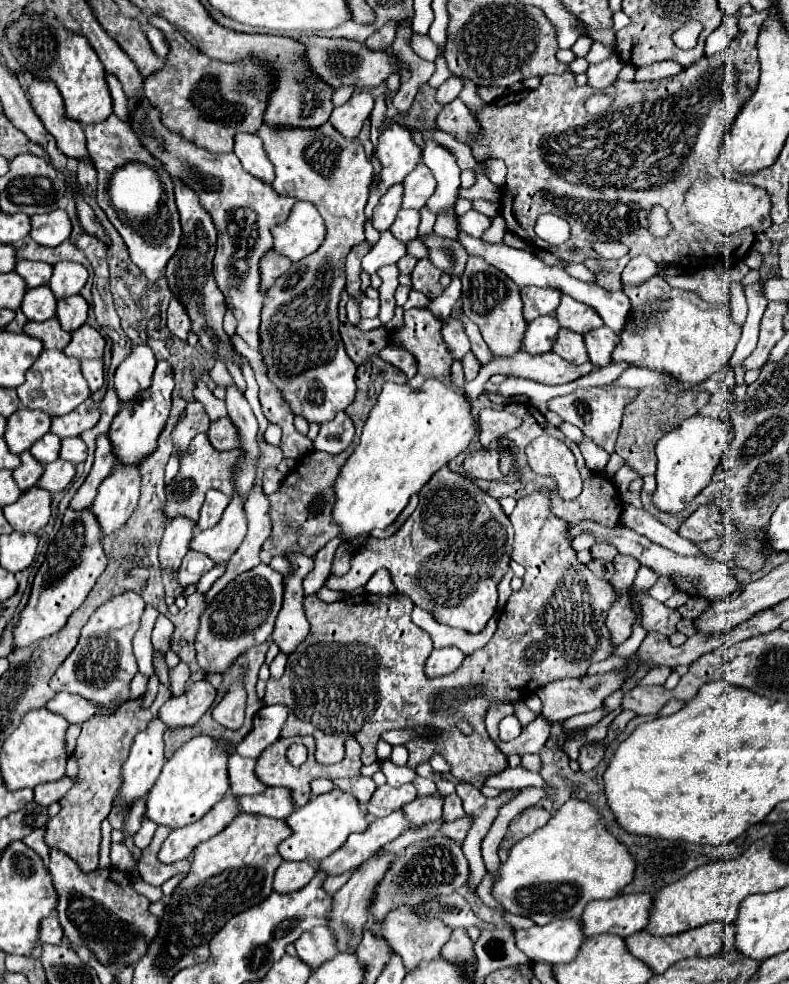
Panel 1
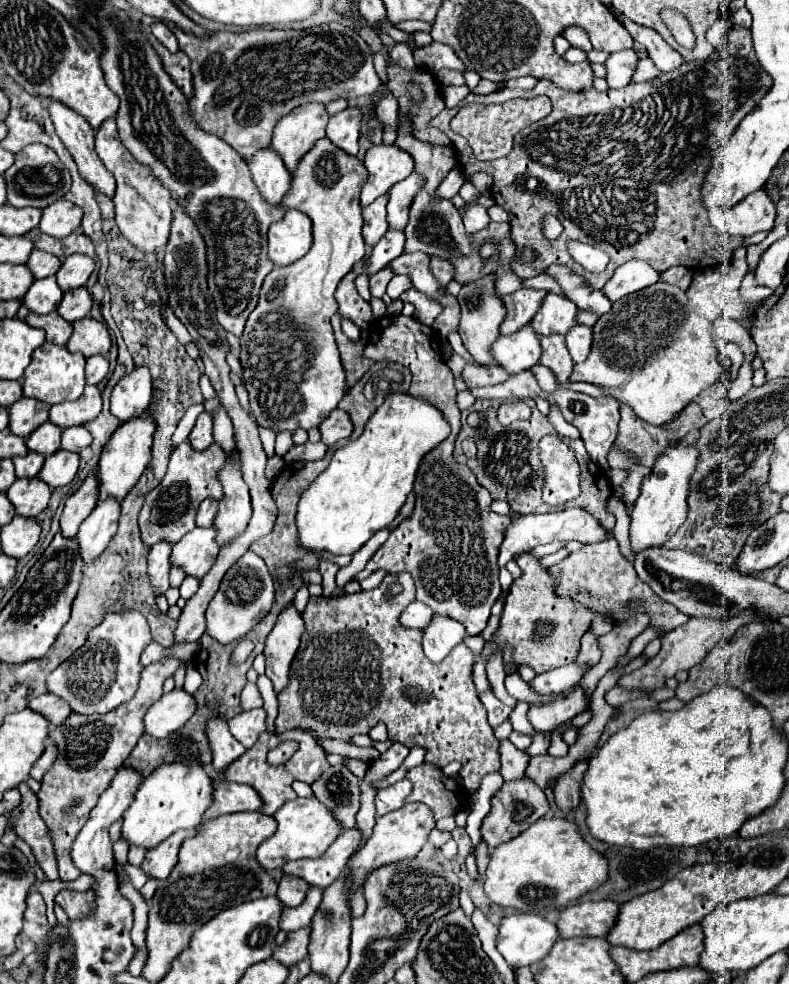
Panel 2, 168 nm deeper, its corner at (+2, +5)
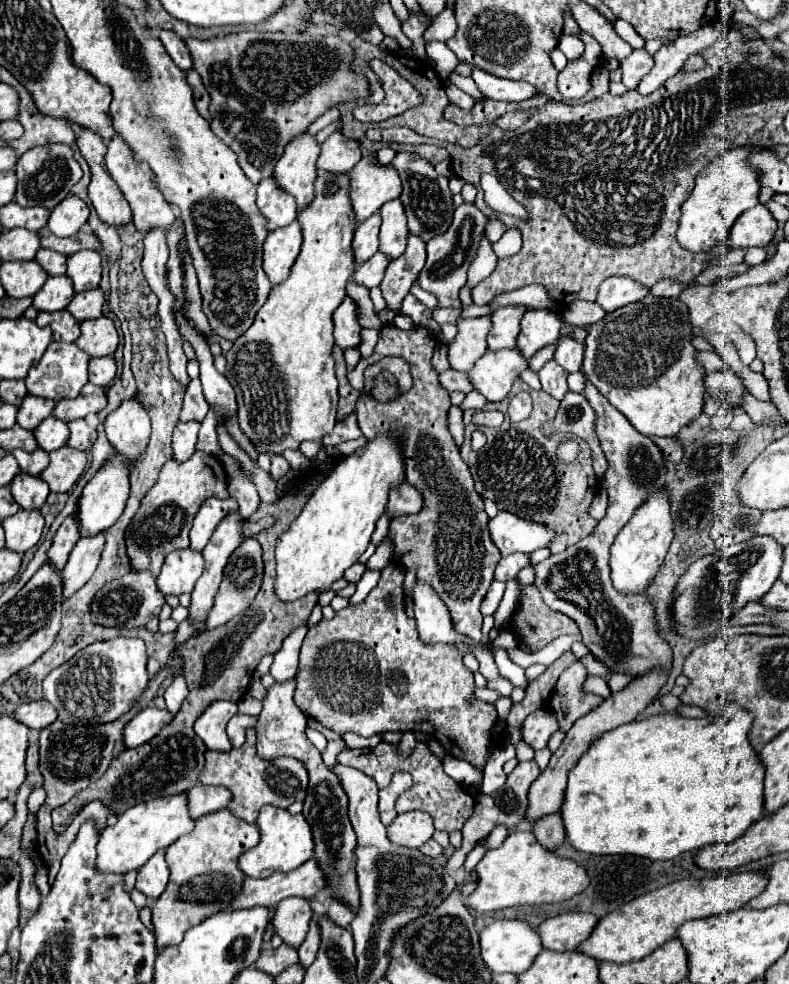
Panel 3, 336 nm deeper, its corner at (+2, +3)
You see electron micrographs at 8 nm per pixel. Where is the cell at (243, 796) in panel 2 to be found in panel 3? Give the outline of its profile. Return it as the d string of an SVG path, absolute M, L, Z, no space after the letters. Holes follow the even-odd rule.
M194 785L192 789L186 791L186 797L188 797L188 813L192 819L196 819L202 813L226 809L226 805L232 799L232 793L226 787Z

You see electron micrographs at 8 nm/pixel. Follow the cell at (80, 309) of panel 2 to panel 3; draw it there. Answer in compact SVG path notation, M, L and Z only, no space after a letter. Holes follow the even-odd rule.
M90 289L84 293L76 293L72 303L68 305L68 311L74 313L78 321L86 319L98 319L102 317L102 305L104 305L104 291L102 289Z

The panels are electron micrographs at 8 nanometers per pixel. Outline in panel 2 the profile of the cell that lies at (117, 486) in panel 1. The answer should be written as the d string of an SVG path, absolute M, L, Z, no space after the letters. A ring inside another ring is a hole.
M102 499L102 503L98 503L94 511L84 519L76 537L80 541L80 553L86 563L98 557L108 547L118 529L120 509L122 507L118 499Z

